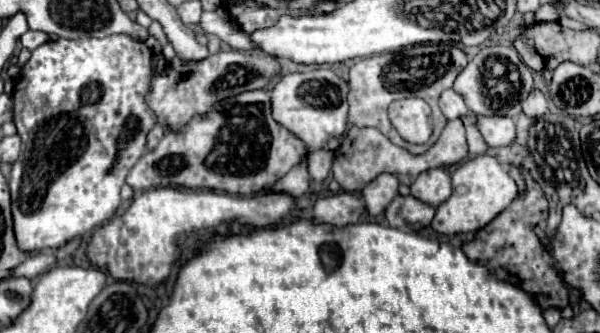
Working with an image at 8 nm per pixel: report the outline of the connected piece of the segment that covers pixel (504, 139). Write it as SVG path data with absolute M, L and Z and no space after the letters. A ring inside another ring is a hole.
M479 117L479 131L489 147L511 145L517 137L515 121L511 117Z

